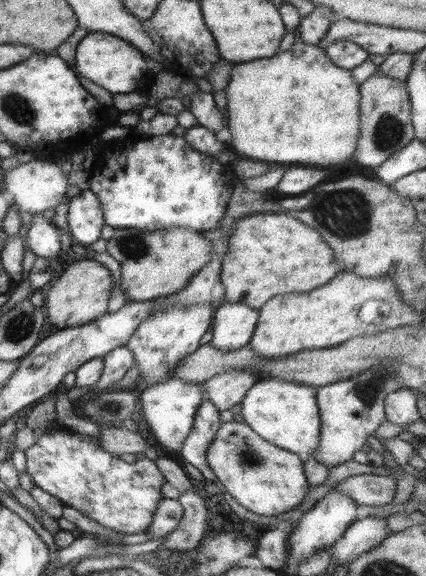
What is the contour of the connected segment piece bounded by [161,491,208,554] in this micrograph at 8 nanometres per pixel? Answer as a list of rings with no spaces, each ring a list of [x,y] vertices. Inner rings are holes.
[[[192,491],[189,494],[181,494],[177,499],[184,509],[184,517],[176,530],[167,535],[161,552],[168,554],[173,551],[193,553],[205,534],[205,525],[208,521],[206,500],[200,491],[199,494],[193,494]]]

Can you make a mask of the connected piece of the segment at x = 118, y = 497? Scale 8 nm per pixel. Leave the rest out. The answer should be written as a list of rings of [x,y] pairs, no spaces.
[[[53,423],[50,431],[38,435],[36,444],[24,450],[24,454],[27,458],[26,472],[32,476],[35,486],[55,496],[64,506],[76,508],[82,515],[114,532],[125,535],[145,532],[163,499],[160,489],[166,480],[156,461],[140,455],[133,463],[125,462],[100,448],[98,439],[61,424]]]

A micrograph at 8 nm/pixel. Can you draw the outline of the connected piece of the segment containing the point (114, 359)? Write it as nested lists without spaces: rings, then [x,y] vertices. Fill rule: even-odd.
[[[122,346],[112,350],[112,352],[108,352],[106,356],[103,356],[103,359],[104,370],[102,376],[94,384],[94,388],[90,390],[90,393],[106,390],[112,384],[116,384],[135,362],[133,352],[127,346]]]

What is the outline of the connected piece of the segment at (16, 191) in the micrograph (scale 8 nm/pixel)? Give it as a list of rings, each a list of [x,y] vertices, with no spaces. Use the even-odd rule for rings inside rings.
[[[35,158],[27,163],[6,170],[2,179],[2,187],[5,195],[15,208],[20,208],[24,212],[39,214],[51,208],[56,208],[67,196],[67,177],[62,173],[60,164],[46,162]]]

